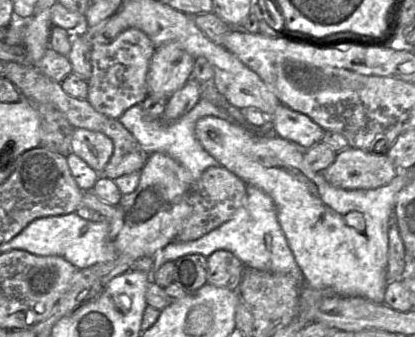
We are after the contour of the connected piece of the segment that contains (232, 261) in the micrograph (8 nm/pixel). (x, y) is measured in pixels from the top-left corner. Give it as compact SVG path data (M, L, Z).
M217 250L207 257L208 283L226 288L238 290L244 264L230 251Z

